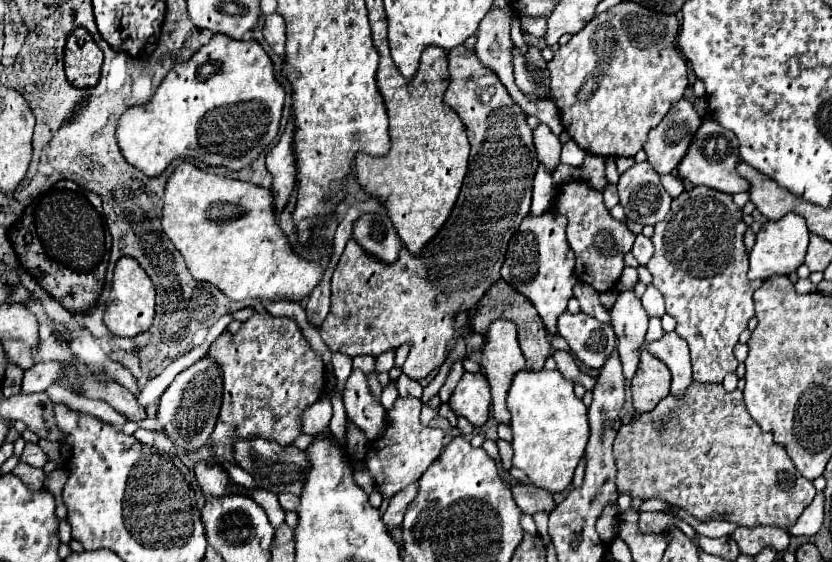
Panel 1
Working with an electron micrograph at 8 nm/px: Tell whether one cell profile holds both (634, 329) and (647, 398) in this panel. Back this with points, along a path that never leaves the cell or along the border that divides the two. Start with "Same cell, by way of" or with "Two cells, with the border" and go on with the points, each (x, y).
Two cells, with the border (632, 381), (634, 375), (637, 373), (641, 359), (641, 352), (643, 350)

